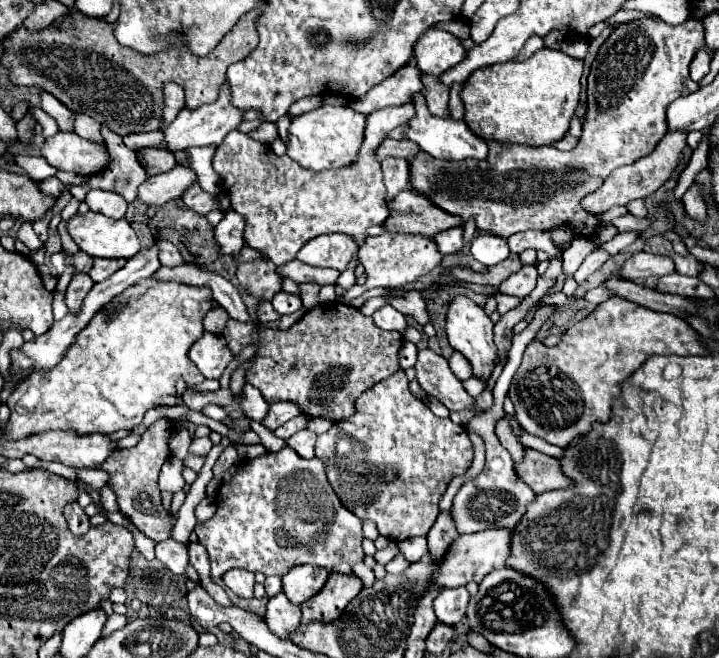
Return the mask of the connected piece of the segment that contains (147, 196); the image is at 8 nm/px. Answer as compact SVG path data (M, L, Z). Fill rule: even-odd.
M176 165L166 173L146 177L146 181L138 187L138 199L146 205L164 205L166 201L180 197L182 191L190 183L194 183L194 179L196 179L194 171L190 171L188 167Z

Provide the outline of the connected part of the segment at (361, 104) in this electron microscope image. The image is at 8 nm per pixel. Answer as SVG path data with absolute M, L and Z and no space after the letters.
M404 65L390 79L378 83L374 89L366 93L366 97L352 101L352 109L368 115L374 109L382 109L388 105L408 103L414 93L422 93L422 71L416 65Z

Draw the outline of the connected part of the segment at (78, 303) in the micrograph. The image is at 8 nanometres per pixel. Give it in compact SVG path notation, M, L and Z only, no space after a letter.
M76 273L68 285L66 291L66 305L70 313L80 313L82 309L82 301L86 297L86 293L92 289L94 281L86 275L86 273Z

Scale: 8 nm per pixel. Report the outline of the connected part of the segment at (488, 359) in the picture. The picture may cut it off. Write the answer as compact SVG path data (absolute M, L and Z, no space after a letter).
M458 295L454 297L452 303L448 303L446 307L446 333L448 333L448 341L450 345L460 351L462 355L466 355L466 359L472 363L472 371L474 377L486 381L494 369L494 361L496 361L496 345L494 345L494 323L492 319L486 315L486 311L476 305L472 299L468 299L466 295Z

